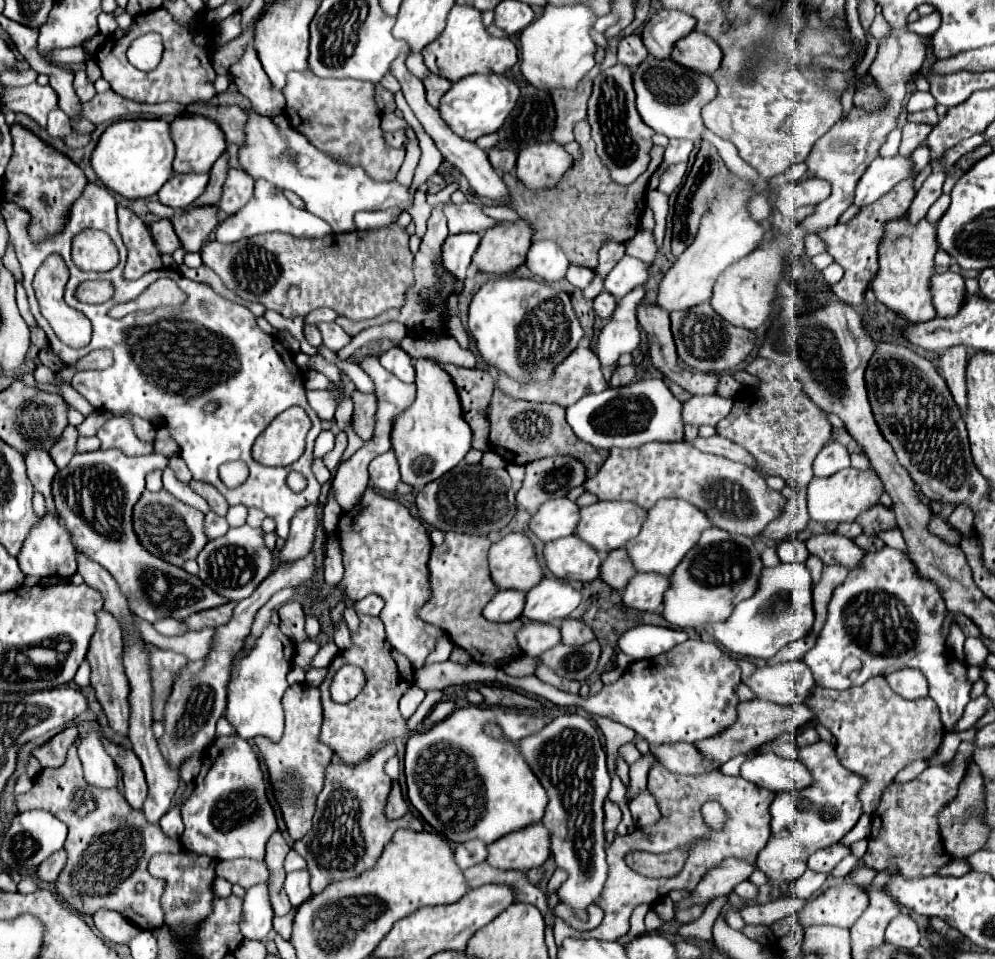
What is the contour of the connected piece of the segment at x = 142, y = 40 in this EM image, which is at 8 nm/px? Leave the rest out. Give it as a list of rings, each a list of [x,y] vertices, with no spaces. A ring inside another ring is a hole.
[[[149,32],[135,39],[129,46],[126,55],[133,62],[135,58],[145,58],[145,66],[141,66],[139,70],[147,72],[147,70],[155,70],[155,66],[161,60],[161,52],[163,52],[163,44],[161,44],[161,36],[157,32]]]

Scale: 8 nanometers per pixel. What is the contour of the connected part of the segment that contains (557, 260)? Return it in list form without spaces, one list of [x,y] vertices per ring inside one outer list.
[[[539,240],[531,244],[527,254],[527,268],[545,282],[561,280],[567,274],[569,258],[553,240]]]

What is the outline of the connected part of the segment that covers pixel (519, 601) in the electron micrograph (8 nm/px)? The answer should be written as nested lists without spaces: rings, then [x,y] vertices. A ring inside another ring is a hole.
[[[499,590],[493,600],[485,606],[483,614],[487,620],[493,622],[513,622],[521,618],[523,608],[527,602],[527,594],[519,590]]]

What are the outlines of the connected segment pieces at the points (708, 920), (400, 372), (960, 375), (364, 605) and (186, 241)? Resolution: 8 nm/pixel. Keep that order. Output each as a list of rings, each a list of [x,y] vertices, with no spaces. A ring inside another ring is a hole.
[[[717,896],[711,900],[711,904],[705,908],[703,916],[693,922],[693,924],[685,924],[685,926],[679,926],[677,934],[681,934],[683,938],[701,938],[701,940],[711,940],[711,928],[721,912],[721,908],[727,904],[727,898],[729,896]]]
[[[391,348],[379,360],[381,360],[383,368],[387,368],[389,372],[393,372],[399,380],[403,380],[403,382],[415,382],[415,368],[411,364],[411,358],[401,348]]]
[[[955,346],[945,350],[939,356],[939,370],[945,376],[947,388],[953,394],[955,404],[959,406],[961,414],[967,412],[967,388],[965,388],[965,366],[967,366],[967,350],[963,346]]]
[[[371,594],[371,596],[367,596],[367,598],[359,600],[359,602],[355,602],[355,610],[357,610],[359,614],[377,616],[377,614],[383,610],[383,598]]]
[[[207,204],[203,208],[175,212],[175,216],[169,218],[187,252],[201,252],[201,248],[209,240],[209,234],[219,224],[217,212],[219,212],[217,204]]]

